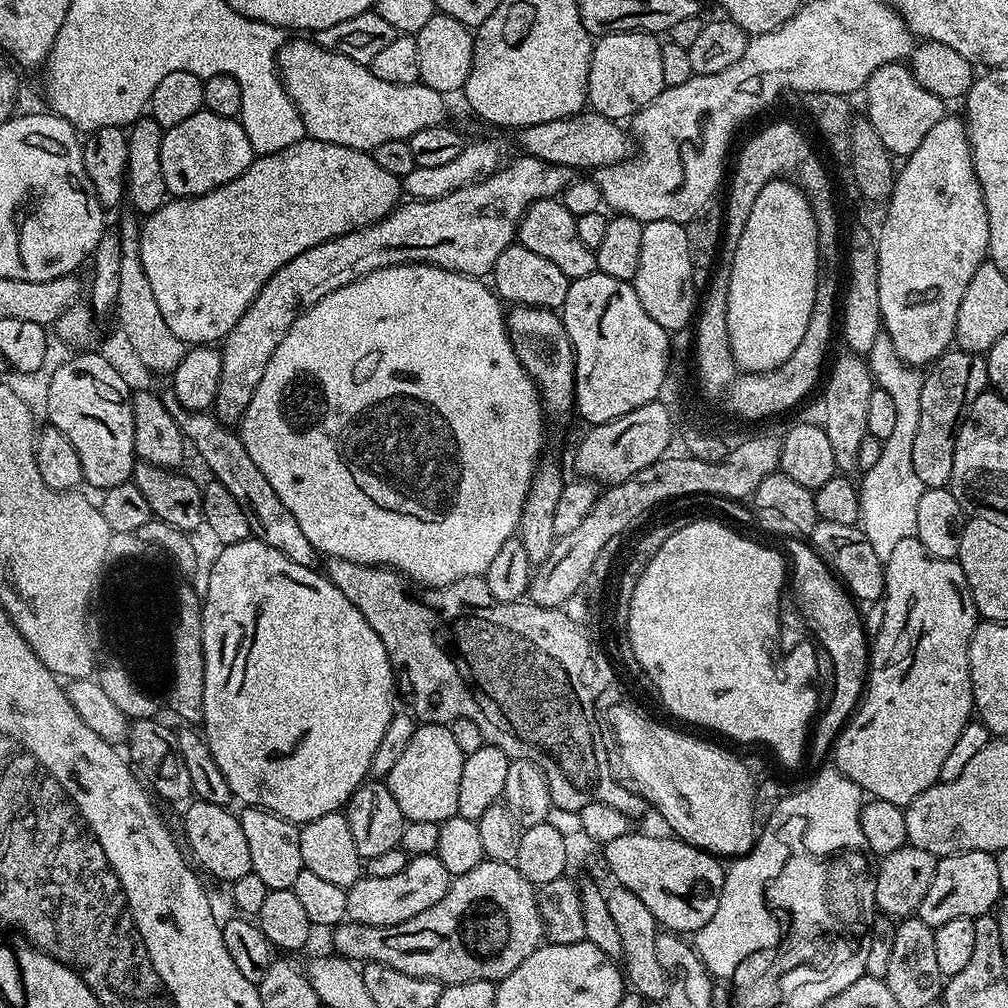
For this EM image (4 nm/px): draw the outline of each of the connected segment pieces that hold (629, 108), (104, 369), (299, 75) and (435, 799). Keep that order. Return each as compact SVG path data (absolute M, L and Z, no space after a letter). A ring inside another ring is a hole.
M617 30L599 37L593 45L590 74L587 76L589 107L618 122L636 115L653 101L665 87L663 74L666 67L661 58L661 45L653 33L635 30Z
M90 350L81 351L81 352L84 352L81 354L81 356L80 356L80 353L73 355L72 359L66 361L64 365L62 365L62 366L60 366L60 368L58 368L58 370L54 370L52 377L50 378L49 394L47 395L46 420L47 420L47 423L49 425L51 425L51 427L57 428L58 430L62 430L62 434L66 434L66 438L70 438L70 446L74 446L74 450L78 450L78 462L82 462L82 474L84 475L83 483L85 485L89 484L89 486L92 488L100 488L99 490L107 490L109 488L113 488L114 486L118 486L119 484L129 483L129 481L132 480L132 470L133 470L133 468L136 467L136 465L138 463L138 457L136 454L136 447L134 446L134 414L132 413L132 405L131 405L131 403L129 403L130 391L128 392L128 384L126 381L124 381L123 374L120 373L119 370L116 369L115 366L112 365L111 362L107 360L106 357L99 356L99 354L96 352L86 352L86 351L90 351Z
M289 39L280 47L280 53L276 55L276 67L280 69L280 81L284 83L284 89L290 94L302 118L304 131L311 139L334 142L338 146L350 146L359 152L371 153L373 148L382 146L382 142L407 141L414 134L418 134L418 130L445 123L445 93L419 82L414 84L382 82L382 78L374 78L367 63L359 64L340 53L324 49L315 39L296 39L300 40Z
M421 723L416 729L410 746L398 758L394 770L386 778L398 810L402 810L405 821L434 822L443 824L458 813L458 785L462 783L462 766L465 752L458 750L451 727L443 724Z

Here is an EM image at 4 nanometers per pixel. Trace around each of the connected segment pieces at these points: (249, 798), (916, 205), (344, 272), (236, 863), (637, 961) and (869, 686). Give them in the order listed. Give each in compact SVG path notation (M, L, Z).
M255 538L223 545L219 551L208 572L208 585L204 592L202 588L202 646L205 654L205 716L202 735L214 762L225 775L233 797L237 801L240 799L241 805L265 808L291 820L297 826L303 826L314 818L322 818L322 814L341 811L354 790L365 783L371 773L374 750L378 750L378 742L382 742L382 734L386 734L386 726L390 726L394 711L392 663L388 660L386 646L382 646L382 638L378 638L374 626L362 618L358 606L354 606L354 602L350 602L350 598L346 598L346 594L342 594L342 590L338 590L338 586L334 586L323 571L298 566L298 562L290 562L290 558L274 550L274 546L266 546L266 542Z
M945 115L944 119L936 126L931 127L930 132L923 138L922 144L908 156L906 166L900 172L895 173L895 184L892 194L886 201L888 213L884 216L884 225L876 236L876 249L878 250L878 306L880 307L880 319L882 328L890 342L893 343L897 356L905 364L920 370L925 366L935 364L936 359L944 355L953 347L956 339L956 323L958 322L958 306L962 306L962 294L966 294L966 286L970 286L970 278L974 278L974 270L978 270L980 264L985 263L988 256L988 239L990 238L990 226L986 214L986 202L980 189L980 183L974 170L972 151L968 145L966 125L959 115Z
M527 154L521 157L521 160L516 160L513 164L505 163L499 170L483 179L464 185L444 197L434 197L432 200L413 199L411 202L401 203L391 214L383 216L378 222L342 234L338 238L330 238L298 254L298 258L290 258L290 262L280 267L268 279L266 286L258 290L246 314L238 318L238 326L234 326L234 330L230 330L230 334L222 341L222 378L218 382L215 415L225 422L239 421L252 404L254 390L258 382L262 382L262 374L266 374L266 366L282 338L286 338L290 326L294 326L294 322L303 312L309 312L315 304L322 302L326 294L334 294L334 290L342 290L342 286L350 286L350 282L361 280L371 272L395 264L432 264L435 268L445 268L463 276L487 277L494 262L498 262L498 254L502 254L502 250L509 248L516 240L516 230L520 226L524 211L534 202L559 197L570 183L569 169L559 168L557 164L543 164L538 158Z
M193 799L184 812L184 836L188 839L187 851L191 859L201 864L216 880L231 882L252 870L250 850L246 847L246 834L242 834L239 815L231 807Z
M619 886L613 887L613 892L607 893L610 915L614 918L614 926L622 938L622 968L626 973L626 984L631 991L636 992L645 1002L664 1002L667 998L667 976L657 959L657 941L661 929L656 923L654 914L642 903L642 898L630 890Z
M915 536L903 539L895 547L894 552L884 565L884 594L882 597L884 613L882 614L881 628L874 634L870 644L870 663L868 666L868 678L864 695L860 697L855 712L845 724L840 735L836 737L834 745L834 767L842 775L859 786L864 794L869 797L885 800L899 806L907 806L911 800L918 798L931 784L940 780L942 762L950 755L958 734L973 719L974 705L972 702L972 683L970 682L970 666L968 665L968 647L970 638L974 634L978 623L976 607L972 601L972 595L966 582L966 574L962 574L962 566L956 560L943 560L937 556L929 556L922 546L922 542Z

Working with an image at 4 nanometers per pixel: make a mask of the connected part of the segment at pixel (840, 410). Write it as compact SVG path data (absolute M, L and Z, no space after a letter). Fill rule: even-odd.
M843 355L838 357L833 364L831 361L826 372L826 379L822 384L822 389L824 388L822 426L826 430L826 438L830 438L830 446L834 450L834 462L837 469L841 473L852 474L857 471L858 446L862 446L864 437L868 435L866 406L870 403L874 381L863 355Z

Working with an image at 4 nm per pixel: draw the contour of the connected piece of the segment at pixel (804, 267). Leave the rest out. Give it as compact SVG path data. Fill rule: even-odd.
M787 179L771 180L754 198L750 218L738 238L734 258L730 266L730 282L726 294L726 326L732 351L732 361L744 374L763 374L774 370L798 350L806 326L810 326L810 314L814 310L816 283L820 277L820 243L818 228L814 222L812 207L799 184Z

